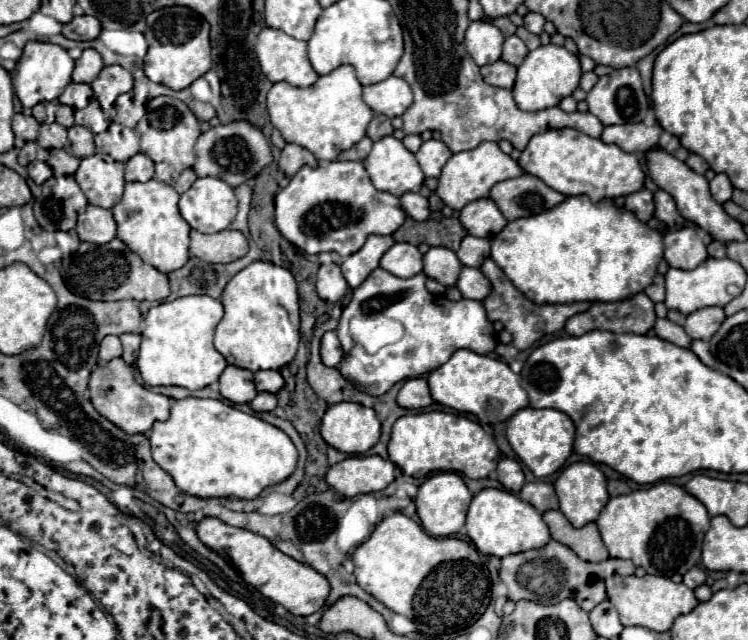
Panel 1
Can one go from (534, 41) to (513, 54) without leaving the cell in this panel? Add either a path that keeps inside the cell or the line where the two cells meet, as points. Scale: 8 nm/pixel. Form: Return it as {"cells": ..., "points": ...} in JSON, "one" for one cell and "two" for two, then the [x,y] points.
{"cells":"two","points":[[516,33],[526,43],[526,46],[528,47],[529,51]]}

